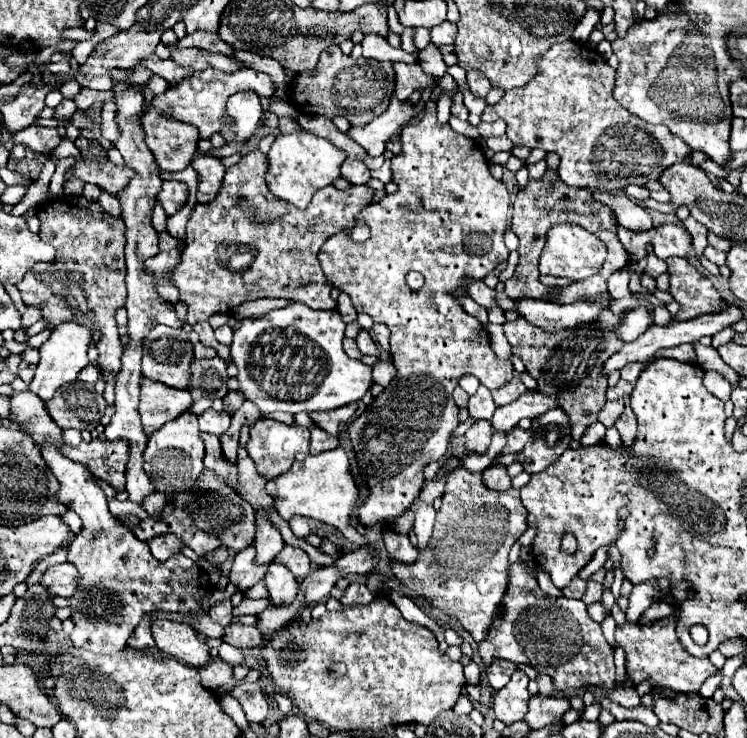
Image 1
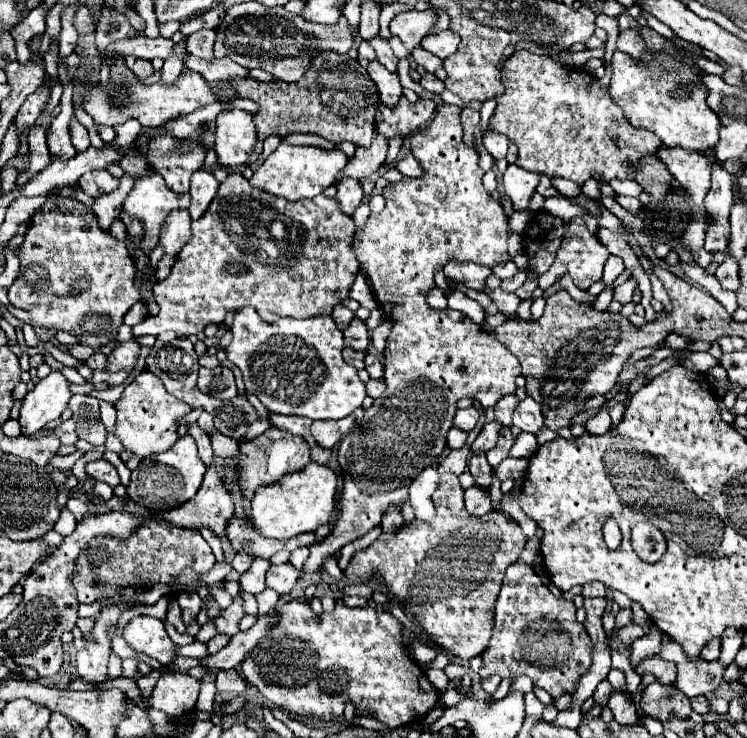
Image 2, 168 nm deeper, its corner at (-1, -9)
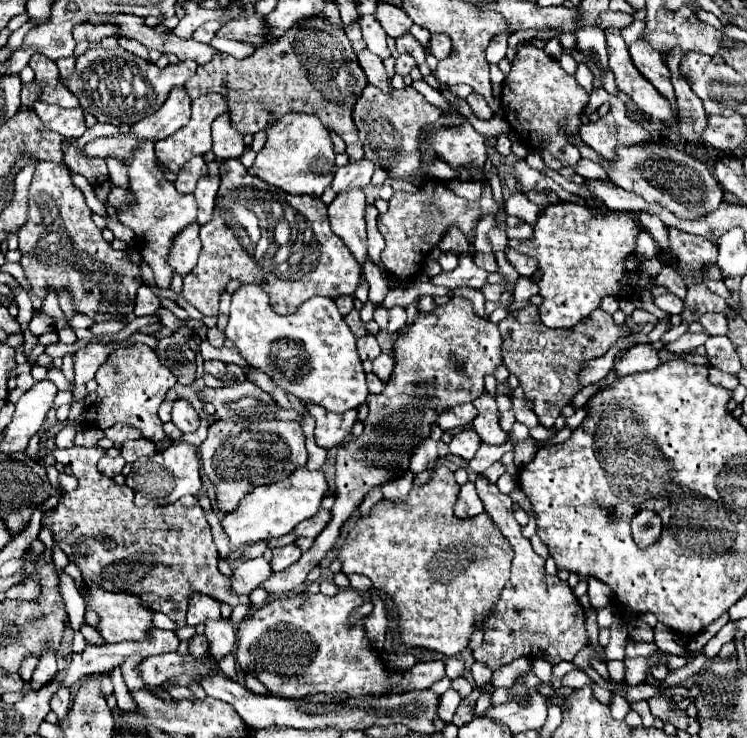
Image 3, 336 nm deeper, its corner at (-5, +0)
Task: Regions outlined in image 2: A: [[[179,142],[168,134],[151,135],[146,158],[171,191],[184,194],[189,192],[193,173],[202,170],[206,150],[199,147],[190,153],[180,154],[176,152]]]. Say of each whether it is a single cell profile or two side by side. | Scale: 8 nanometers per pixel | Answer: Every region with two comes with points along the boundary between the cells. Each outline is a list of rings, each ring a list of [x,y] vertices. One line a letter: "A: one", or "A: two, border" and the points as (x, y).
A: one

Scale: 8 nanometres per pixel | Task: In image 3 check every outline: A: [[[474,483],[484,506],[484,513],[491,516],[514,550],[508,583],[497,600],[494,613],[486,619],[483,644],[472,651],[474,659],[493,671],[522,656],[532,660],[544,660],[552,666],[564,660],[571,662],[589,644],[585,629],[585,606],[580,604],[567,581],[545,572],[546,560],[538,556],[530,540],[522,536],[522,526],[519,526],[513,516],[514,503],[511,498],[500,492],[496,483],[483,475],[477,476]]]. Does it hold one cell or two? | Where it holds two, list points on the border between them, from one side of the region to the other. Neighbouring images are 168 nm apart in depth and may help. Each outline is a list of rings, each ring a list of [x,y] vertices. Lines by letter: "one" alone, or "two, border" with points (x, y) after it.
A: one

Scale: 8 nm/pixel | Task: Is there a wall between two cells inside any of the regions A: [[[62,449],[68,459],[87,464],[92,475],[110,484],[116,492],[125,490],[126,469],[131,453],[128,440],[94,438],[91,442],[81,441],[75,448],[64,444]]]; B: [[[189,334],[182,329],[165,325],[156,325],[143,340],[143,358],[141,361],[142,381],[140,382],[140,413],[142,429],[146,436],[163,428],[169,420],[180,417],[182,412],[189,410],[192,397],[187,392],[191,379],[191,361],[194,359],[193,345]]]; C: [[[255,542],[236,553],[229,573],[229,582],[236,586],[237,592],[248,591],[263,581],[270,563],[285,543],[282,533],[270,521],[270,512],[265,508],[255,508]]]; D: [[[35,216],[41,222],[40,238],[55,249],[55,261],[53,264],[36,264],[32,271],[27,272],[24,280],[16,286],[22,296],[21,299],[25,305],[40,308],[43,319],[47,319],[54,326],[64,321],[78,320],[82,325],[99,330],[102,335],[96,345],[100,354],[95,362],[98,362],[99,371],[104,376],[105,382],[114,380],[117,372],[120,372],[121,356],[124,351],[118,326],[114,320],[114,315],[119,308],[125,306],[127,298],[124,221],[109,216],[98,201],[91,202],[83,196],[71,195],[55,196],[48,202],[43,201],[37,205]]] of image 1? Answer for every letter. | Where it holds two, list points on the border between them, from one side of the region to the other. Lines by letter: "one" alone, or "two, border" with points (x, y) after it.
A: one
B: two, border (143, 377), (166, 383), (171, 387), (186, 389)
C: two, border (253, 543), (255, 548), (254, 559), (258, 563), (269, 563)
D: one

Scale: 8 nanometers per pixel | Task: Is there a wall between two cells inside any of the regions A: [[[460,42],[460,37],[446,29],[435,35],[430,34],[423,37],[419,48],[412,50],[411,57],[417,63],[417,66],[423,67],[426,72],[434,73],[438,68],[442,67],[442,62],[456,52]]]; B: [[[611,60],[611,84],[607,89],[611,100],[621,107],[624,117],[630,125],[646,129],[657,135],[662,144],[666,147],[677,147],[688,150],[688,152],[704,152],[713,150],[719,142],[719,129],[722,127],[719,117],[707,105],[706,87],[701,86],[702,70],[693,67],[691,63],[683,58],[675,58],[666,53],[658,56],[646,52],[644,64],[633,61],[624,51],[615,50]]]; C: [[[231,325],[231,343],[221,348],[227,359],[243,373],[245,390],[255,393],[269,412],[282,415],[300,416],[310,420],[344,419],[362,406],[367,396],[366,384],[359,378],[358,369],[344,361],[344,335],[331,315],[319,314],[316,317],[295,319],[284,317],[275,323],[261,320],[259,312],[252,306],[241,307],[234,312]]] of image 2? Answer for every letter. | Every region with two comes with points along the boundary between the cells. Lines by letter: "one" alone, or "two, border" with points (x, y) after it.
A: two, border (420, 46), (432, 53), (443, 60)
B: one
C: one

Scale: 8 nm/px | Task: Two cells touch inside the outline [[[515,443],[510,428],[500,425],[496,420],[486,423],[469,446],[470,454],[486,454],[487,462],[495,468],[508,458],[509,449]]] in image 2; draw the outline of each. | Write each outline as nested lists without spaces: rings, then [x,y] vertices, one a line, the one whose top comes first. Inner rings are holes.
[[[496,420],[486,423],[481,433],[477,435],[477,439],[470,444],[470,454],[486,454],[492,450],[496,445],[501,426]]]
[[[501,426],[495,447],[486,453],[486,458],[489,465],[495,468],[497,465],[501,464],[501,461],[508,458],[508,453],[510,451],[509,449],[512,448],[514,443],[515,438],[511,434],[510,428]]]

